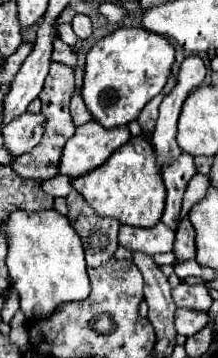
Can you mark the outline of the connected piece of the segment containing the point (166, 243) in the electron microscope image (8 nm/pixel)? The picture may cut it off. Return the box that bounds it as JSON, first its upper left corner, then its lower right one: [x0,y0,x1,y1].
[118,222,174,256]

